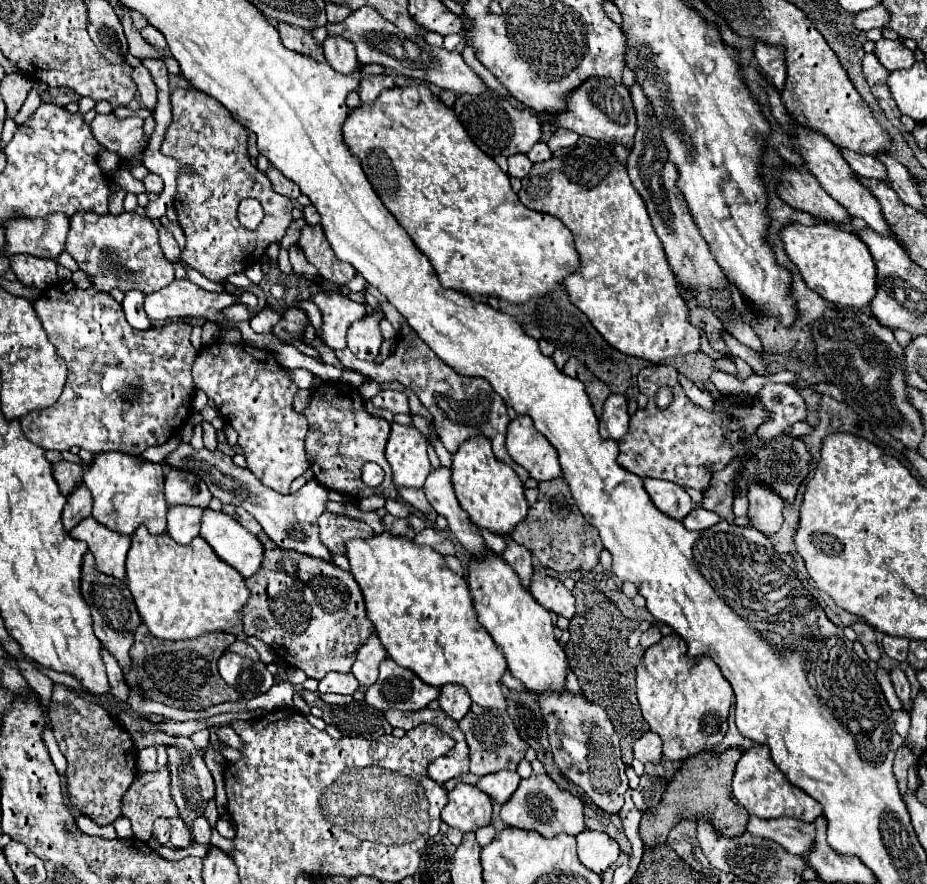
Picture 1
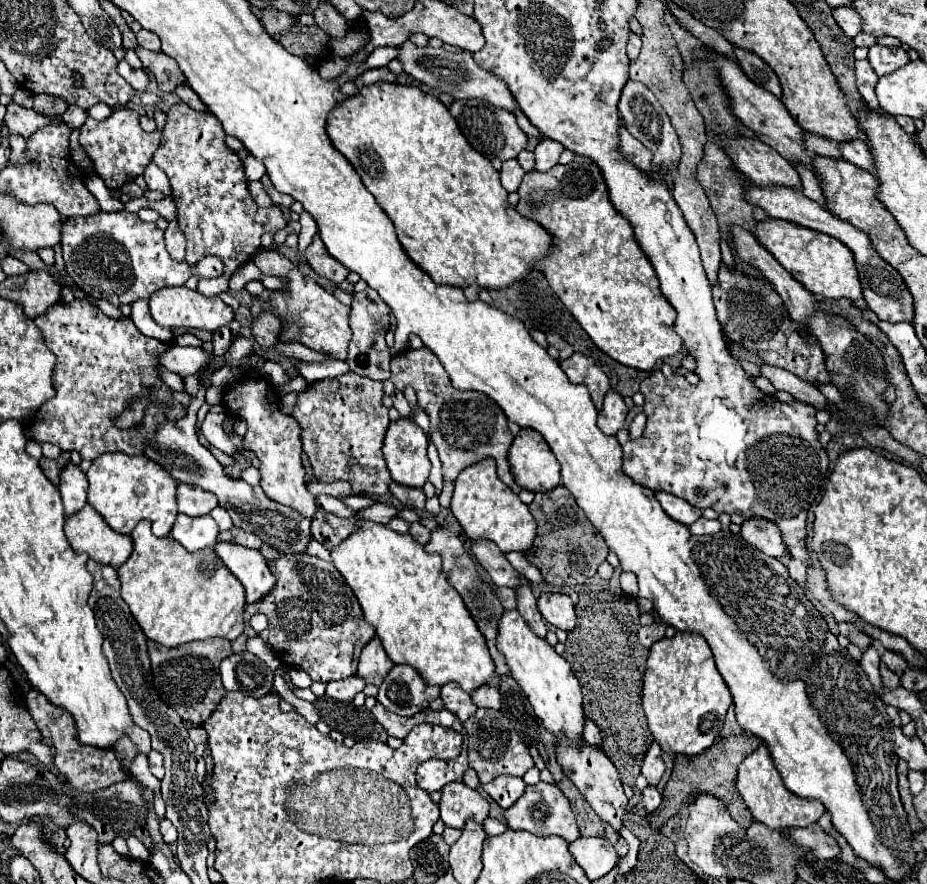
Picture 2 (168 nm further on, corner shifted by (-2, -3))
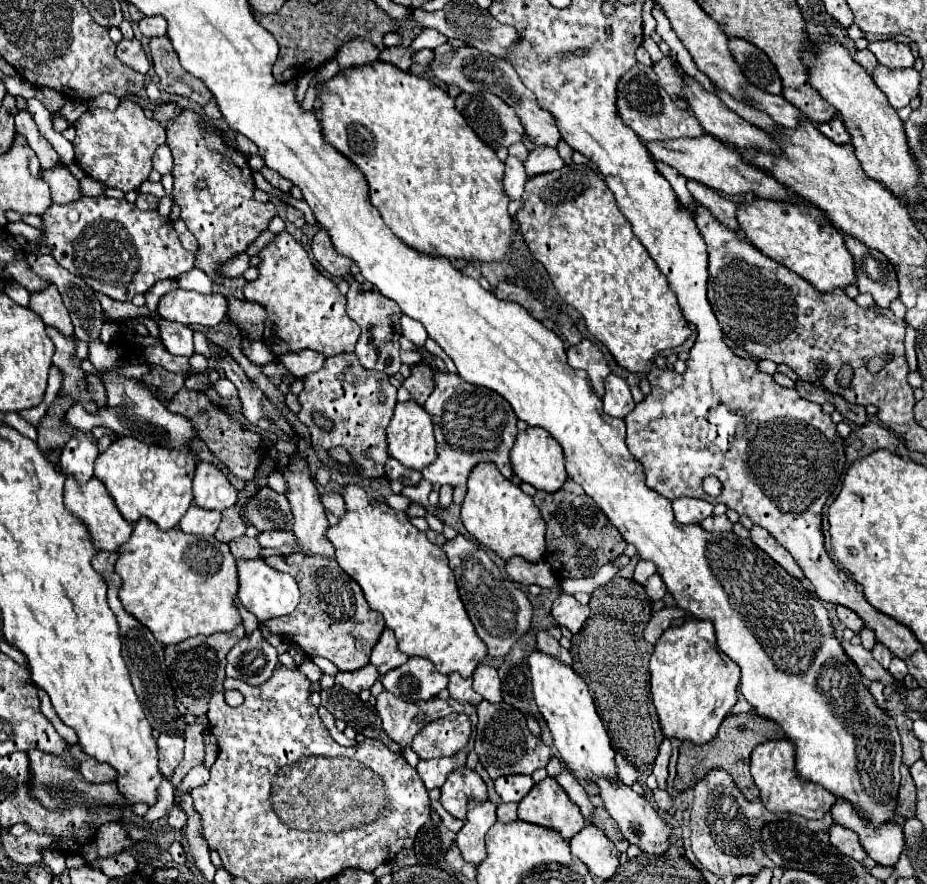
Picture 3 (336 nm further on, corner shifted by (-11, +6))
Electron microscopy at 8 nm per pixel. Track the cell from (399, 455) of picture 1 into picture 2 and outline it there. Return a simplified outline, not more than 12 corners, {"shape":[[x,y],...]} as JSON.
{"shape":[[410,418],[390,422],[384,460],[394,482],[424,486],[426,432]]}

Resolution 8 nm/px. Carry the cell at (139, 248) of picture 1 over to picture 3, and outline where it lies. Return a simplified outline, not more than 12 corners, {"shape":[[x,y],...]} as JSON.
{"shape":[[129,201],[53,205],[43,243],[131,301],[195,267],[171,219]]}

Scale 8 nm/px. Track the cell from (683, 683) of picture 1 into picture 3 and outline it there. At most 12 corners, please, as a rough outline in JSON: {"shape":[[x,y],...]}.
{"shape":[[713,623],[655,643],[649,673],[665,737],[715,739],[741,671]]}

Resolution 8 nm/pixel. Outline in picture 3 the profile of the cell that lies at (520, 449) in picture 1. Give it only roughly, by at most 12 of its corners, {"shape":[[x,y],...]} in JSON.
{"shape":[[545,429],[517,435],[511,463],[521,481],[557,491],[565,453]]}

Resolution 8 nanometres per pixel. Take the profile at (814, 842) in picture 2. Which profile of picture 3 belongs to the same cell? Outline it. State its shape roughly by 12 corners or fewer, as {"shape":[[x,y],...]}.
{"shape":[[833,823],[831,845],[843,855],[863,861],[867,857],[853,831]]}

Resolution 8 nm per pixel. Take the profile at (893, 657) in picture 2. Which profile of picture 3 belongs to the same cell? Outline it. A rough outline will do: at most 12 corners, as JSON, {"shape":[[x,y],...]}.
{"shape":[[893,657],[889,671],[903,681],[907,665],[903,659]]}

